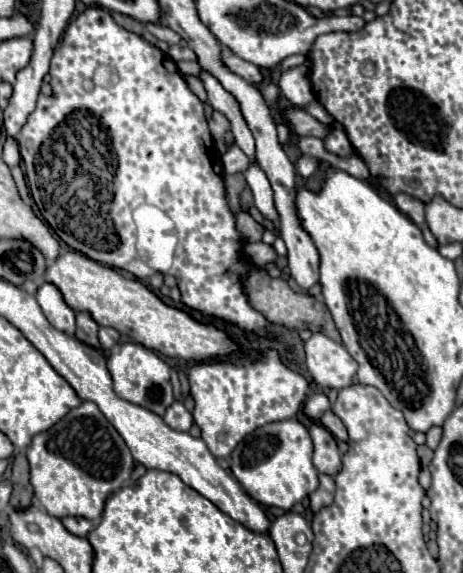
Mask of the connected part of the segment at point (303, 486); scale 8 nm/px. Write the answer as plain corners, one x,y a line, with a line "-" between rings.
296,418
270,422
246,436
230,456
230,470
252,500
264,506
290,510
318,486
318,472
312,464
312,440

